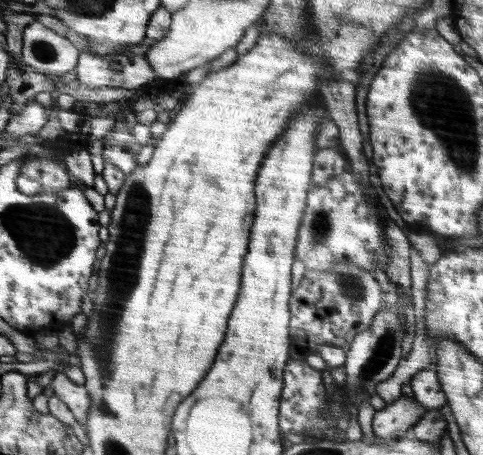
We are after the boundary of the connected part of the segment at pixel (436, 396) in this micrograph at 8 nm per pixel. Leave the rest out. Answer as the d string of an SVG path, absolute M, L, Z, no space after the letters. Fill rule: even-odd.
M435 365L420 370L409 380L414 398L420 405L430 409L438 409L447 404L446 395L438 381Z

